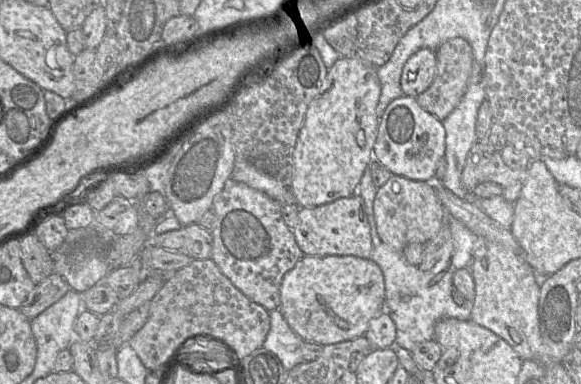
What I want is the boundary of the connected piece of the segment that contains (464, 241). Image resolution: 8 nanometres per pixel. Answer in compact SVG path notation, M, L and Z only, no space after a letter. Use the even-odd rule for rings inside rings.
M370 164L366 167L357 193L363 198L366 213L370 225L372 239L371 257L381 268L385 282L385 310L390 314L396 325L396 344L408 351L425 341L434 339L436 324L443 318L455 318L458 320L470 320L474 300L467 300L462 306L457 305L452 298L453 275L463 268L471 271L474 249L479 240L477 235L471 232L457 219L447 215L447 223L451 232L451 238L444 245L444 253L439 262L429 271L420 271L417 266L410 265L404 259L404 252L396 251L385 244L379 237L374 217L374 200L378 188L374 185Z

